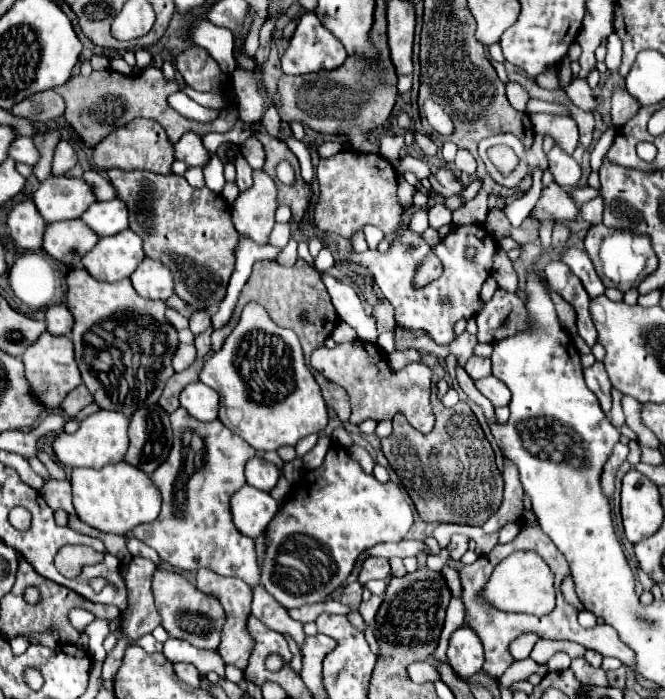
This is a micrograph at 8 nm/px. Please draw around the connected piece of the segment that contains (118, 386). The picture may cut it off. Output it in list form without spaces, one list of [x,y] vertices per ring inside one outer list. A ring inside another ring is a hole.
[[[84,268],[70,270],[66,276],[66,286],[66,306],[74,316],[74,328],[70,338],[74,342],[76,364],[82,372],[84,386],[94,396],[94,402],[104,410],[120,410],[126,416],[130,416],[138,406],[156,404],[166,380],[174,374],[172,356],[178,346],[178,334],[164,318],[164,302],[140,298],[128,278],[112,284],[98,282],[90,274],[86,274]]]

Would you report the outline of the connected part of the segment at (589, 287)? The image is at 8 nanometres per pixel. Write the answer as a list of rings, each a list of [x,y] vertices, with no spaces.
[[[566,248],[562,252],[562,262],[582,280],[586,292],[590,294],[590,298],[600,296],[605,292],[605,286],[598,278],[588,254],[584,250],[576,250],[576,248]]]

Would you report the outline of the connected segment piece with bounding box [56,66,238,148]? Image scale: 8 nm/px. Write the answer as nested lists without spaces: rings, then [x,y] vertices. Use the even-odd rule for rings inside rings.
[[[146,66],[140,76],[124,76],[114,70],[100,70],[100,72],[94,70],[90,76],[72,74],[64,86],[56,88],[56,92],[66,102],[66,112],[64,112],[66,122],[74,128],[80,140],[90,148],[94,148],[114,128],[120,128],[134,118],[152,118],[160,122],[170,142],[180,140],[180,136],[188,130],[194,130],[196,134],[202,136],[206,132],[228,132],[236,124],[238,110],[232,104],[224,108],[214,122],[200,124],[200,122],[186,120],[184,116],[174,112],[174,108],[170,108],[168,104],[168,96],[178,90],[180,90],[180,84],[176,80],[166,80],[162,70],[156,66]]]

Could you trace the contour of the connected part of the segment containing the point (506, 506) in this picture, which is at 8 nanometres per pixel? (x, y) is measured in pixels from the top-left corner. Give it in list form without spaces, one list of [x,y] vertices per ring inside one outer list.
[[[504,458],[502,476],[504,476],[504,500],[498,512],[482,526],[486,534],[498,532],[504,524],[516,522],[524,516],[524,488],[518,476],[518,468],[514,468],[514,464],[508,458]]]

